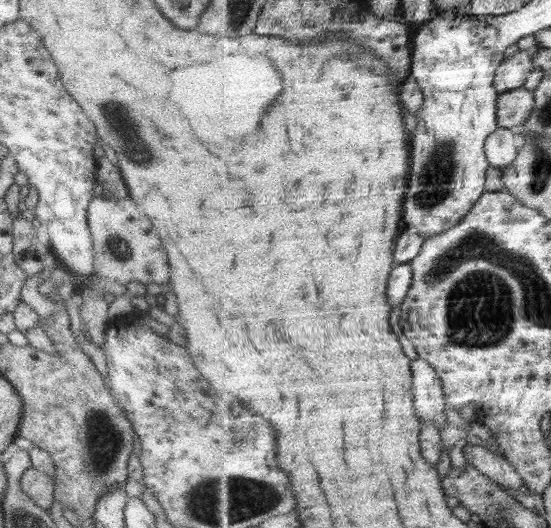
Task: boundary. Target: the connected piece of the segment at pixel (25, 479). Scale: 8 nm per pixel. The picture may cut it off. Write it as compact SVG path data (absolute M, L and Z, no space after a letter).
M29 467L19 480L23 494L27 495L39 508L49 510L54 501L52 497L54 480L45 473Z

